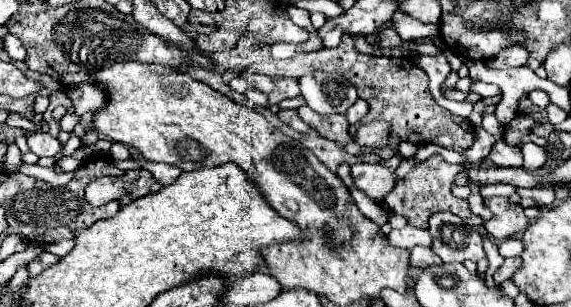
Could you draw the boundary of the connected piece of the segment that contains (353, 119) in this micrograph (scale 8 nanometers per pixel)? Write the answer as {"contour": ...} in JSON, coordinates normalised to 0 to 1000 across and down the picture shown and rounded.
{"contour":[[[627,322],[627,329],[609,355],[606,381],[609,381],[613,401],[627,401],[641,368],[644,368],[644,336],[641,336],[637,322]]]}

